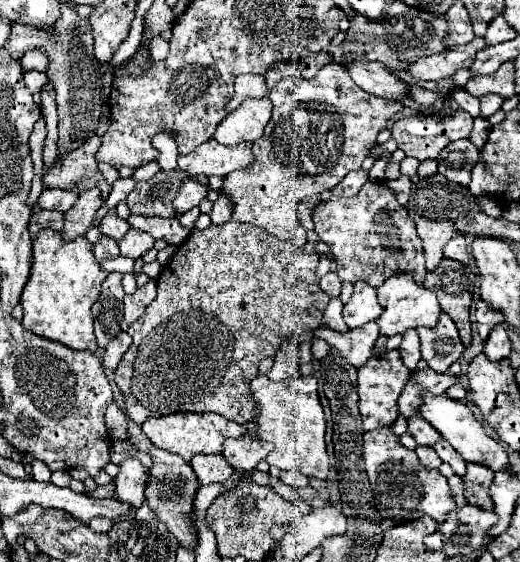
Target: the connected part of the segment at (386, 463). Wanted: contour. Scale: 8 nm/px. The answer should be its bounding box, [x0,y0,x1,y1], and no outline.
[364,427,456,527]

